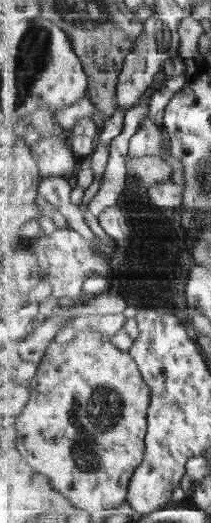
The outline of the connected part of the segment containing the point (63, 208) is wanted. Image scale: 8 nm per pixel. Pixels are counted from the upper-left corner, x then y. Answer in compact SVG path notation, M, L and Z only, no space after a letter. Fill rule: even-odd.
M47 177L42 179L38 190L47 202L58 207L68 224L79 222L81 214L79 207L71 204L73 184L71 177Z

